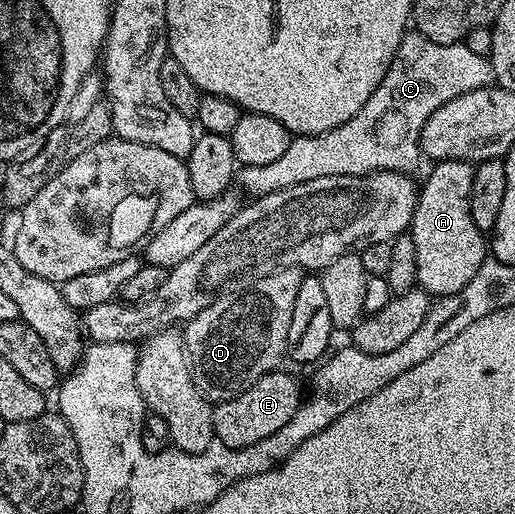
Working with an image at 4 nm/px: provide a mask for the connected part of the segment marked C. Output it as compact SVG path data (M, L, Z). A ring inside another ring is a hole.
M408 31L404 33L397 47L393 63L389 63L389 71L385 71L385 79L381 79L377 91L369 95L369 103L365 103L365 107L361 107L361 111L353 115L353 119L312 137L296 136L289 143L285 155L279 156L274 163L265 163L265 167L242 166L237 173L237 185L240 185L238 188L244 194L251 193L247 195L257 198L265 196L266 193L281 191L285 187L293 187L297 183L309 183L309 179L321 179L329 175L360 177L366 173L381 171L410 174L411 168L421 161L419 136L429 117L439 107L445 107L445 103L449 103L451 99L457 99L462 93L488 88L492 81L490 60L469 51L467 44L442 45L425 39L425 35L417 31Z

